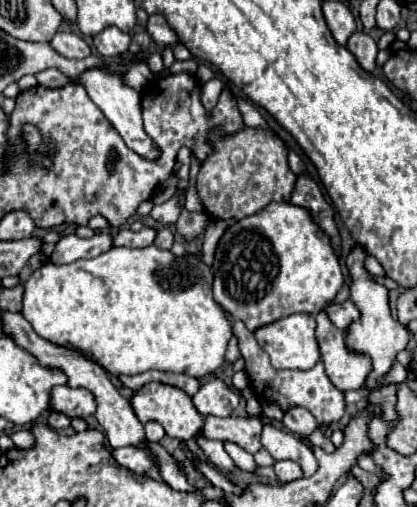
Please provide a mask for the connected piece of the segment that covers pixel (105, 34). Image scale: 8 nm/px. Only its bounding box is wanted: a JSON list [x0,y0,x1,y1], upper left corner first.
[93,27,131,59]

